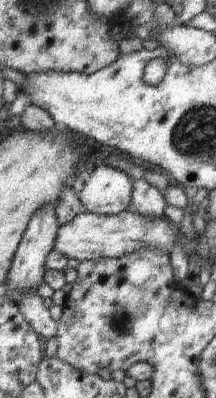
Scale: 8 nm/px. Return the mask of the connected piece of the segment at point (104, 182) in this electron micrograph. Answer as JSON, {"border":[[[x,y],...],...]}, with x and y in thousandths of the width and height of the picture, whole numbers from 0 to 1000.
{"border":[[[546,415],[458,417],[361,487],[398,535],[542,540],[588,530],[606,508],[611,452]]]}

